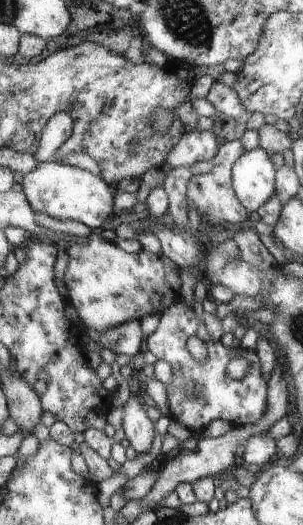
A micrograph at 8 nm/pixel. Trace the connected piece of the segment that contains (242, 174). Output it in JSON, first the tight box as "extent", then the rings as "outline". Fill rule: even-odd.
{"extent":[234,146,277,212],"outline":[[[257,146],[237,159],[234,190],[250,212],[258,212],[277,193],[277,169],[272,154]]]}

